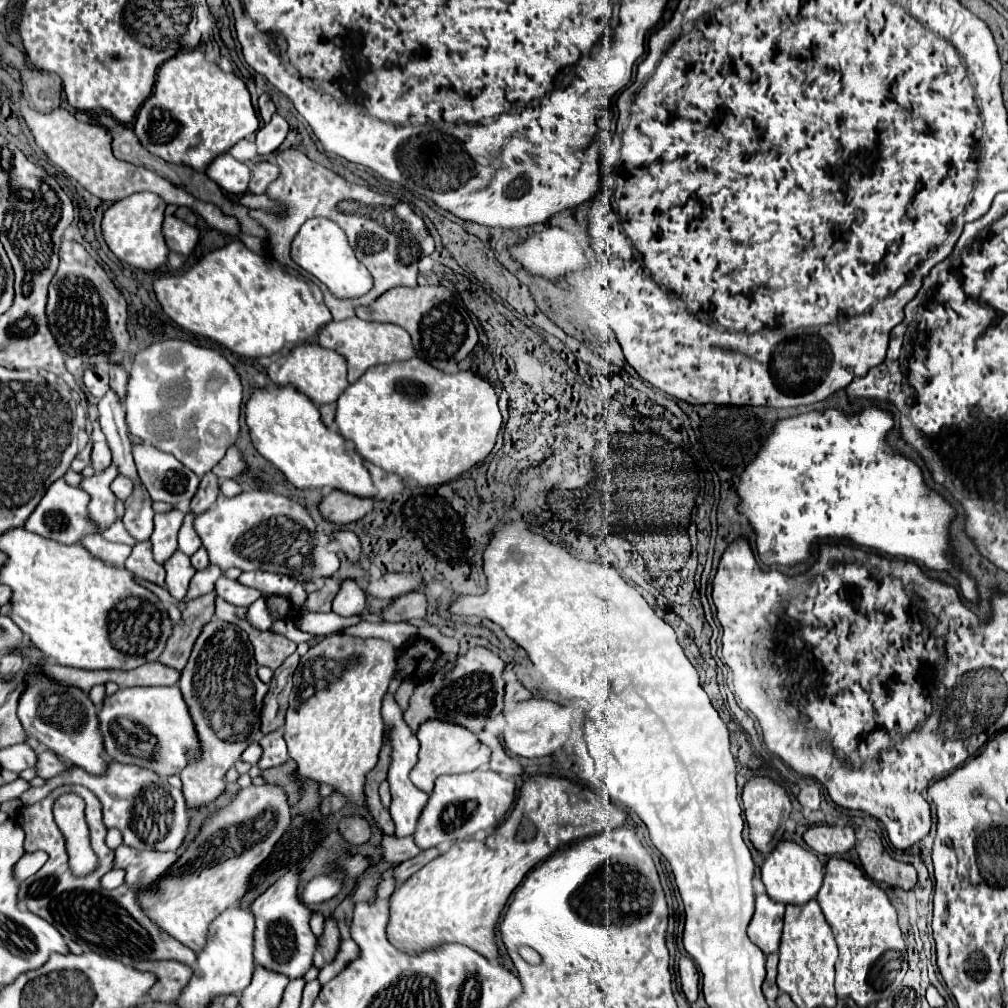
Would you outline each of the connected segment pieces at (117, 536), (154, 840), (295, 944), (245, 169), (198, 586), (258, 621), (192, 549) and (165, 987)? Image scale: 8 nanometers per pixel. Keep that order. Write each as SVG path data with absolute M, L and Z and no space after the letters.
M117 520L113 526L107 528L107 532L103 532L103 538L111 540L111 542L123 542L123 544L129 544L129 546L135 546L137 542L125 532L125 526L121 520Z
M107 760L105 774L91 776L89 772L83 772L79 766L67 766L65 772L61 772L55 778L45 780L39 788L29 788L23 792L21 802L23 806L35 804L41 798L45 798L53 788L61 784L83 784L87 786L103 804L103 824L107 828L117 828L123 834L123 844L139 848L139 850L177 850L187 834L187 802L181 792L181 788L169 786L167 778L161 778L159 774L151 770L143 770L131 764L117 764L113 760Z
M287 872L249 906L255 916L255 964L271 972L285 974L289 980L301 978L313 962L317 938L309 928L311 910L299 900L299 874Z
M221 154L207 168L207 176L229 194L245 194L251 178L251 168L235 160L231 154Z
M211 564L211 566L205 568L205 570L195 572L195 576L193 576L193 580L191 580L191 590L187 590L187 600L181 600L179 604L187 604L189 600L195 600L195 598L199 598L199 596L211 592L211 590L215 588L215 580L217 580L219 576L221 576L221 570L219 570L219 566L215 566L215 564Z
M265 598L255 600L249 608L247 608L247 620L251 626L259 628L259 630L269 630L269 626L275 622L275 618L271 616Z
M193 512L187 514L187 518L185 518L185 522L183 522L181 530L179 530L179 550L183 550L183 552L189 554L189 556L195 554L195 552L201 548L201 540L199 540L199 536L193 532L191 522L193 522Z
M173 960L139 962L139 964L135 964L135 968L139 968L141 972L147 970L151 974L155 974L157 982L151 988L151 992L147 992L147 996L157 1002L173 1002L179 996L181 988L191 978L191 968L181 962L173 962Z

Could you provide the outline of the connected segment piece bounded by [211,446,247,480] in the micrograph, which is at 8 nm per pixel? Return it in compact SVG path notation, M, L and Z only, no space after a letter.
M231 446L231 448L227 450L225 458L223 458L219 464L215 464L215 468L213 468L211 472L213 472L219 480L227 480L227 478L239 476L245 468L247 468L247 464L245 464L241 452L239 452L235 446Z

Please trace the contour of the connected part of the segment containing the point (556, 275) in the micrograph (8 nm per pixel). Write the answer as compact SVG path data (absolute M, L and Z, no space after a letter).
M545 228L543 232L537 232L535 236L529 236L527 240L523 242L517 242L517 244L511 244L509 246L509 256L523 268L527 270L529 274L533 276L541 276L541 278L547 278L551 282L557 282L559 278L563 278L565 274L569 272L575 272L575 270L581 270L585 268L589 262L585 258L585 254L575 254L575 240L569 238L569 232L561 230L561 228Z

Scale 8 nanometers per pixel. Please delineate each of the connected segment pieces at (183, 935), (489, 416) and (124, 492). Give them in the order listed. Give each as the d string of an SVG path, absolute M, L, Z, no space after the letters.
M263 784L239 790L227 806L203 820L199 834L157 884L149 890L135 890L139 906L163 932L193 952L203 950L207 926L245 894L253 870L271 854L289 822L289 804L281 788Z
M411 358L407 362L371 366L339 396L335 424L339 434L351 440L365 460L377 464L385 472L411 478L419 486L439 486L455 480L493 450L501 428L501 412L497 394L485 378L473 372L445 374L419 358Z
M117 476L113 480L113 484L111 484L111 490L119 500L125 500L133 490L133 482L129 478L125 478L125 476Z

